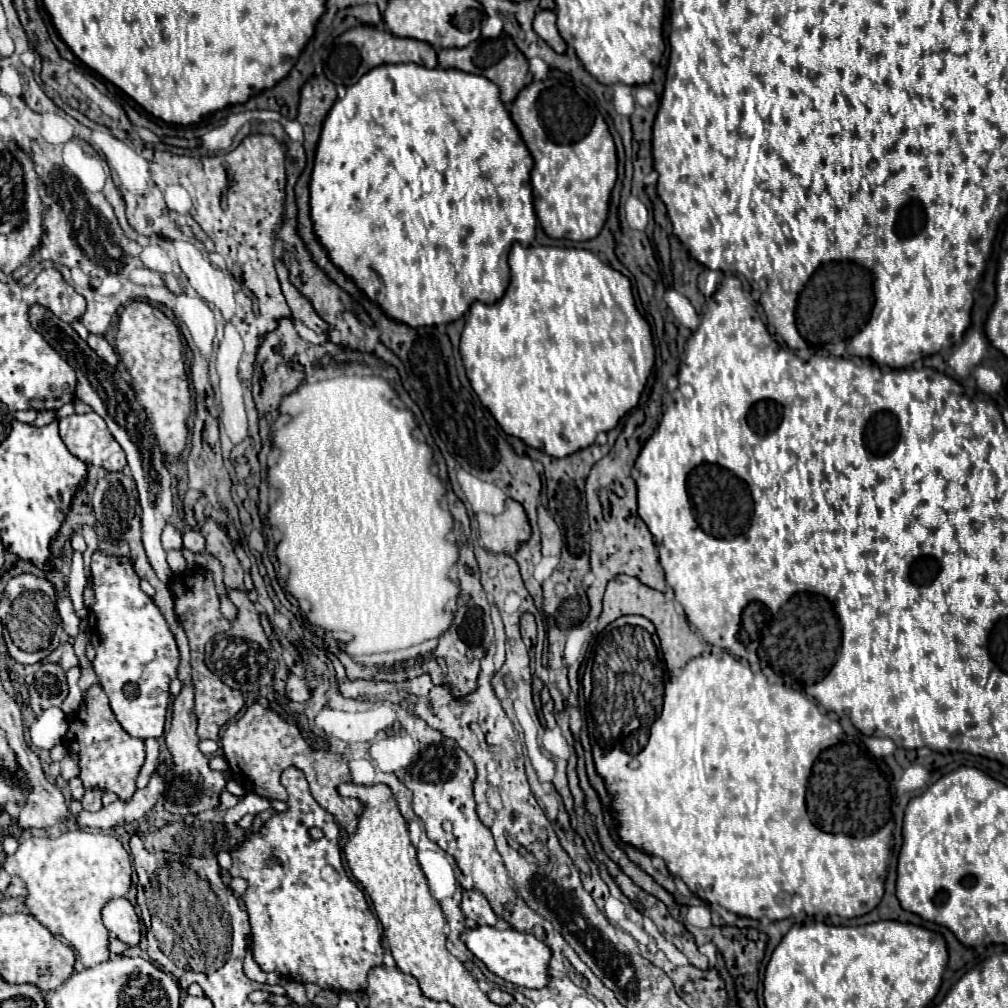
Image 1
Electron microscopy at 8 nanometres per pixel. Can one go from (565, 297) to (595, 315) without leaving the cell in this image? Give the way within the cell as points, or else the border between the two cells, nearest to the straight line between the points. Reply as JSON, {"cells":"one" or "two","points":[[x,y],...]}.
{"cells":"one","points":[[571,296]]}

